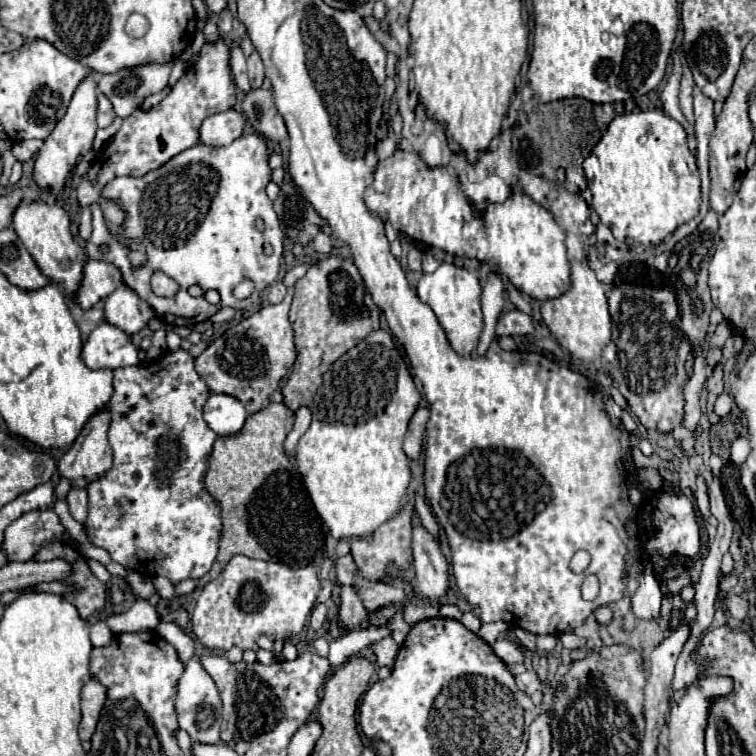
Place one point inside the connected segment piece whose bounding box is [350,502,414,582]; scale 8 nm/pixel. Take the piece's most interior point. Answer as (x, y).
(392, 544)

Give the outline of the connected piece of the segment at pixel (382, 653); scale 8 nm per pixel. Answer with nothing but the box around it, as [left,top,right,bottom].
[372,636,400,668]

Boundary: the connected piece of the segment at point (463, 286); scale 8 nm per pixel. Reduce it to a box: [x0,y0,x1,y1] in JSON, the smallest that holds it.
[416,264,484,356]

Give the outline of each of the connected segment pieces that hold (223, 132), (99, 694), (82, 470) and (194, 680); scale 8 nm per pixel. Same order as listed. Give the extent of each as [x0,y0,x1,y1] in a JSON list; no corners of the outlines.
[[200,110,246,146],[80,678,106,740],[58,410,112,488],[174,658,222,744]]

